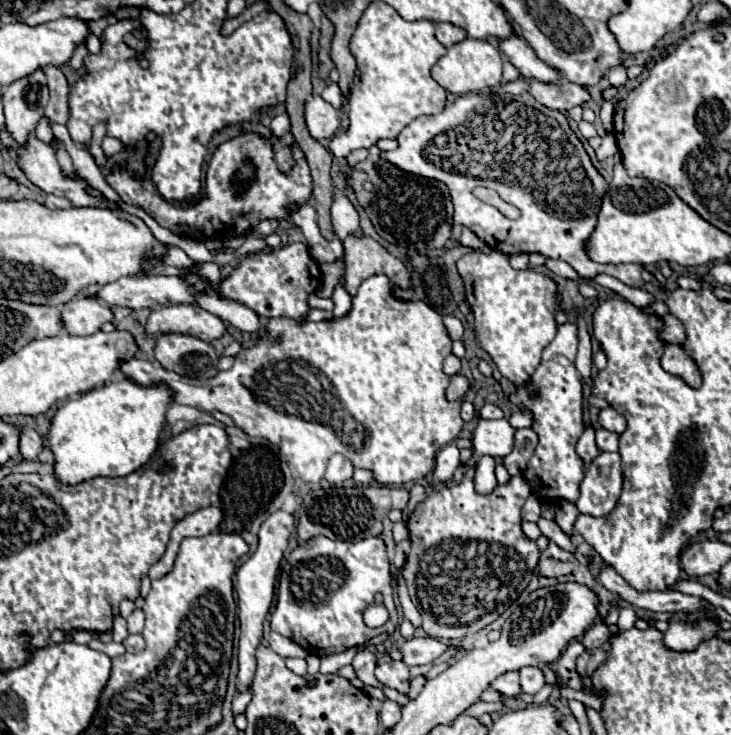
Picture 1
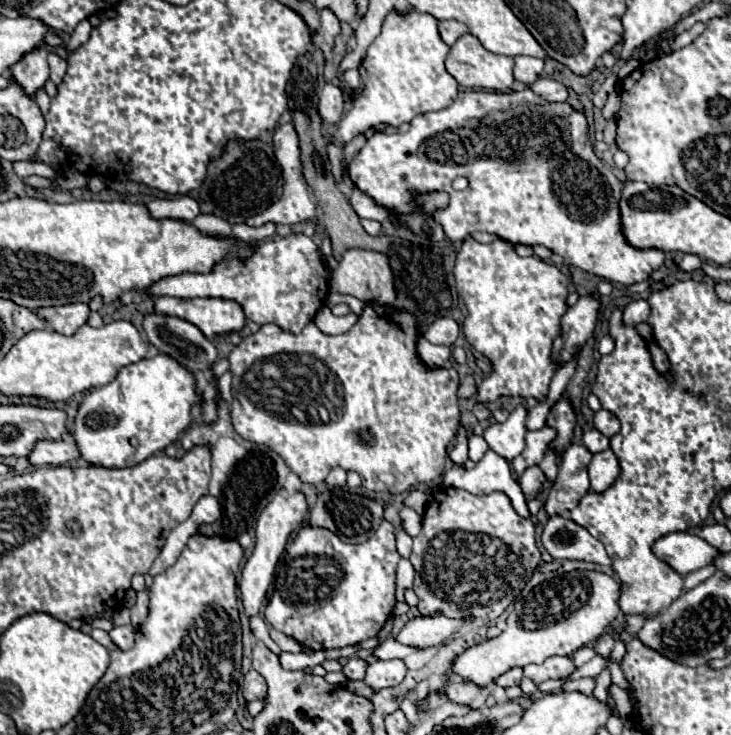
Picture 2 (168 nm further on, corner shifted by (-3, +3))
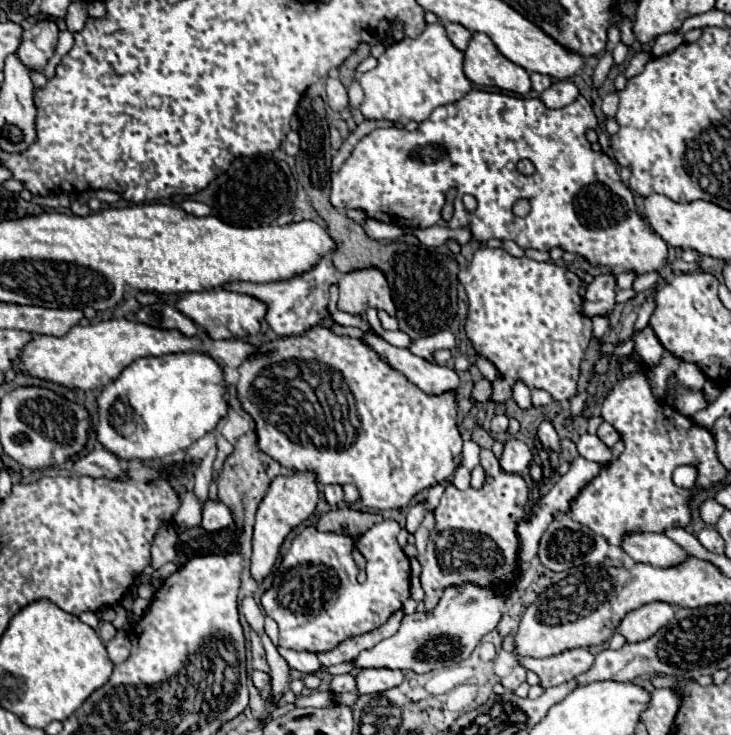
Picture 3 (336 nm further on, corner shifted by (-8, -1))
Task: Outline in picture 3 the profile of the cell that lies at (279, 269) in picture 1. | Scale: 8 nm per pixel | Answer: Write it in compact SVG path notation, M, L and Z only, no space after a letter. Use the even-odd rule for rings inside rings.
M324 256L312 270L294 276L292 280L284 280L284 282L270 282L270 284L252 284L252 282L232 282L226 284L226 290L234 290L234 292L242 292L242 294L252 294L258 300L264 300L268 304L268 312L266 312L266 322L270 324L270 328L282 336L300 336L304 332L308 332L310 328L318 326L326 316L328 316L328 302L330 302L330 294L328 288L332 284L336 284L336 270L334 264L330 260L330 256Z

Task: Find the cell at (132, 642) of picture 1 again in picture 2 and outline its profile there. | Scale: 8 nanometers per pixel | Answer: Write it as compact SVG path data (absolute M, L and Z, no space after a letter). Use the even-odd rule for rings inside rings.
M117 626L109 632L111 640L121 648L121 650L129 650L135 646L135 630L133 626Z

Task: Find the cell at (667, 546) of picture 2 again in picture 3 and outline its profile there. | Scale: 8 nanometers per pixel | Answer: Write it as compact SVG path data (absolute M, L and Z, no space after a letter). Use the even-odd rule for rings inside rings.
M626 532L620 548L634 562L656 564L660 568L668 568L668 564L676 564L676 560L684 560L686 556L676 542L656 532Z

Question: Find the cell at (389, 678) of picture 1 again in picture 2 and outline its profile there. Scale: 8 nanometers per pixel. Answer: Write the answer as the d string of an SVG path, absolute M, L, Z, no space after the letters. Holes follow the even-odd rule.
M371 660L367 666L365 682L375 690L397 686L403 682L405 670L407 668L403 660Z

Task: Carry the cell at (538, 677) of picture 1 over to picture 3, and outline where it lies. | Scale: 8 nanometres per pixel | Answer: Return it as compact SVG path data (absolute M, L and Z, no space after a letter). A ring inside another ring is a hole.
M572 648L572 650L564 650L556 656L548 656L548 658L530 658L530 656L522 656L520 664L526 670L532 670L538 674L540 684L544 688L548 686L558 686L564 684L572 678L576 678L580 672L586 672L592 666L594 656L590 654L588 648Z

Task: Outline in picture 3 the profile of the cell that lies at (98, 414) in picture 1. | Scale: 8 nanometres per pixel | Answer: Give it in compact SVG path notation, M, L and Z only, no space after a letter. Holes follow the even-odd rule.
M178 352L178 354L166 354L158 358L140 358L126 366L122 374L108 384L102 394L98 396L100 406L100 422L96 428L100 444L120 456L122 460L154 460L170 456L178 450L190 448L196 440L200 440L204 434L212 432L220 418L228 412L228 402L224 400L224 394L228 390L228 384L224 380L222 366L208 354L200 352ZM122 426L132 426L132 434L124 436Z

